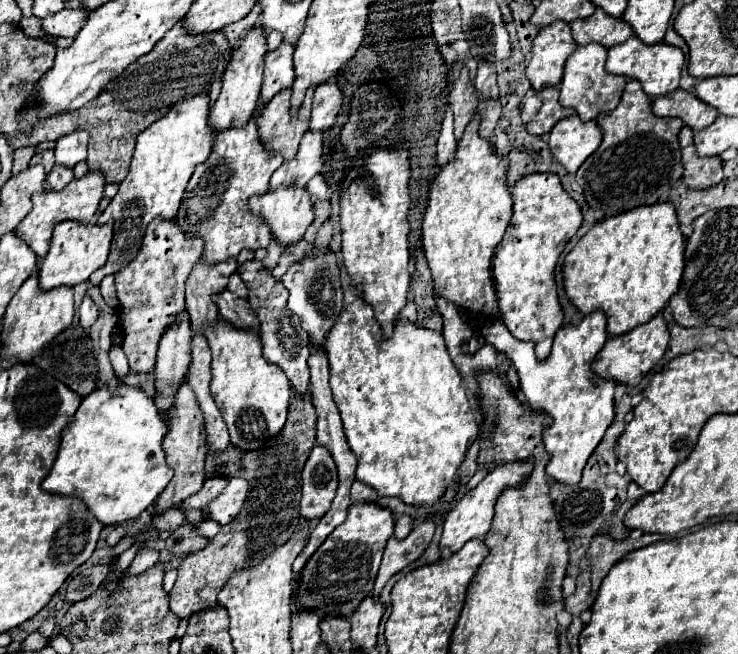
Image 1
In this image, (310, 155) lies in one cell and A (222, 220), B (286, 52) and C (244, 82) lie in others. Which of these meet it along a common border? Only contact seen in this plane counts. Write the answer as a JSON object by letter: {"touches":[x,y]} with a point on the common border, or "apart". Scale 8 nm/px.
{"A":{"touches":[272,174]},"B":"apart","C":"apart"}

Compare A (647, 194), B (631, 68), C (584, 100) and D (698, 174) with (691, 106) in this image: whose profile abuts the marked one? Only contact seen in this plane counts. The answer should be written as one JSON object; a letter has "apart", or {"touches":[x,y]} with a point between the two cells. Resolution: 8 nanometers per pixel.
{"A":{"touches":[665,116]},"B":{"touches":[666,94]},"C":"apart","D":{"touches":[689,127]}}

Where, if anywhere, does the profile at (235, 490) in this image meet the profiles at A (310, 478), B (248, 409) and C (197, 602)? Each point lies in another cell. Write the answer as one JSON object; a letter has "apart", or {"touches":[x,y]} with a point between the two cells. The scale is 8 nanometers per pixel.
{"A":"apart","B":"apart","C":{"touches":[245,496]}}

